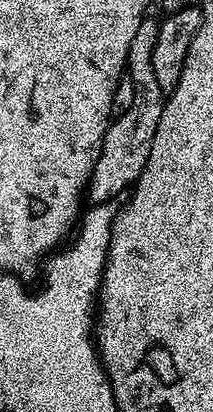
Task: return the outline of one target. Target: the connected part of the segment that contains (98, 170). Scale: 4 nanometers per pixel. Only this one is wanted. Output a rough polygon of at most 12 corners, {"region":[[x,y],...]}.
{"region":[[160,23],[133,36],[133,104],[107,128],[85,192],[92,205],[128,191],[148,164],[166,93],[153,71]]}

